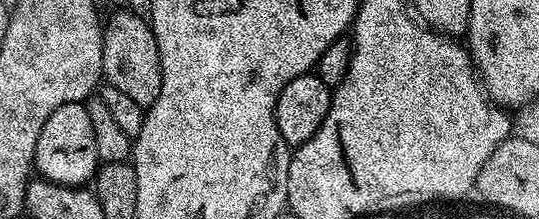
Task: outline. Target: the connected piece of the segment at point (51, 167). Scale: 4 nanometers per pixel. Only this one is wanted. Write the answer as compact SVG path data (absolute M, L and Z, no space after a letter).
M69 103L60 105L48 121L44 121L44 129L40 129L40 141L36 141L34 167L37 174L49 183L59 183L65 187L81 187L93 180L100 160L96 153L96 133L92 133L92 120L88 117L85 103Z

